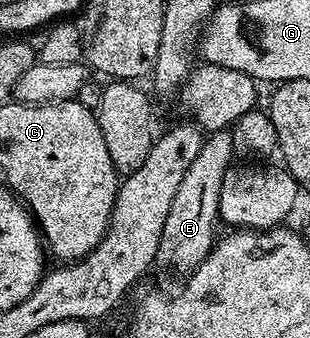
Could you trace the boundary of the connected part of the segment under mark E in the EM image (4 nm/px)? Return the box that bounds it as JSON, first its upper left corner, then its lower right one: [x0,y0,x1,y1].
[155,131,235,275]

